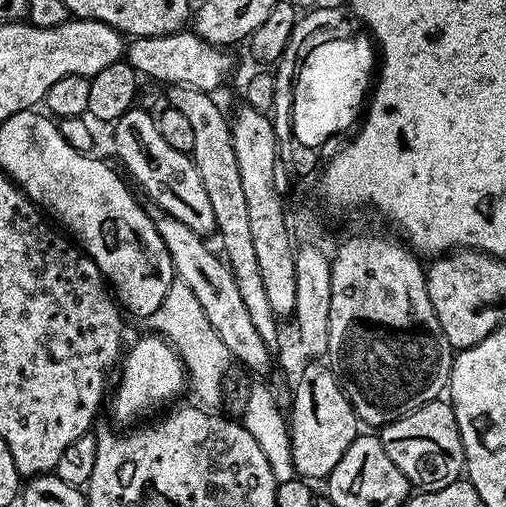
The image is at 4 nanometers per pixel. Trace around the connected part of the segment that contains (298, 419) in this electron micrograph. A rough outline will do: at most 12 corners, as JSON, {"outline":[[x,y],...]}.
{"outline":[[306,364],[287,417],[298,478],[325,479],[359,436],[328,364]]}

